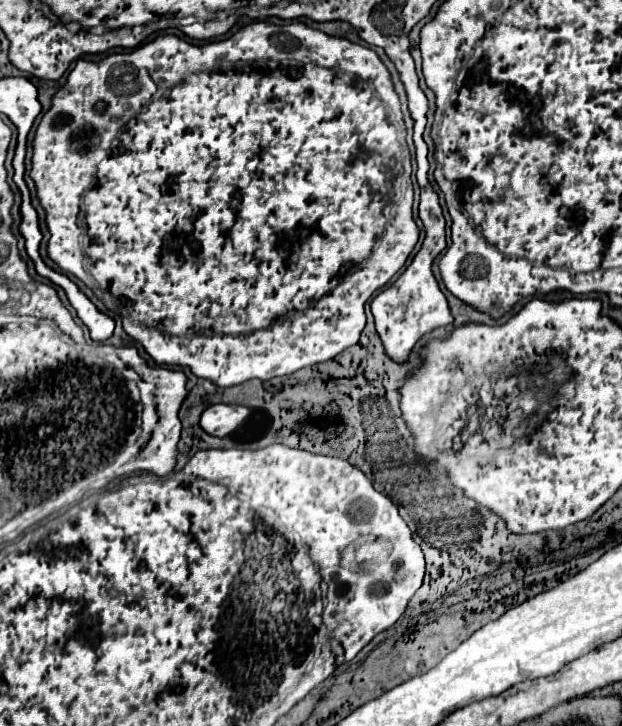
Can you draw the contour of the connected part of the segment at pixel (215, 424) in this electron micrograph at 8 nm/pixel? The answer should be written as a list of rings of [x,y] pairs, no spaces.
[[[211,405],[207,411],[203,411],[201,427],[215,437],[225,437],[233,433],[247,417],[251,409],[243,405]]]

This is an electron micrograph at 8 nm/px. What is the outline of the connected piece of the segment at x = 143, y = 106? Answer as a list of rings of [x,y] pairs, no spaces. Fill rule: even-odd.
[[[251,23],[247,27],[243,27],[241,31],[237,31],[235,35],[223,39],[223,41],[213,41],[213,43],[203,43],[203,45],[191,45],[175,35],[161,35],[151,43],[145,43],[137,49],[133,49],[129,55],[109,55],[101,61],[85,61],[79,59],[75,69],[69,73],[69,79],[65,83],[63,89],[59,89],[53,97],[53,105],[51,109],[43,115],[37,133],[35,133],[35,141],[33,141],[33,169],[31,169],[31,179],[35,181],[37,187],[37,197],[47,213],[47,227],[51,233],[47,251],[49,257],[65,271],[75,275],[77,279],[81,279],[87,287],[93,289],[93,293],[97,293],[97,297],[105,303],[107,309],[117,311],[123,317],[123,329],[127,331],[129,337],[133,337],[135,341],[139,341],[145,351],[153,357],[155,363],[159,365],[181,365],[181,367],[189,367],[193,371],[193,375],[203,377],[203,379],[211,379],[217,385],[223,387],[231,387],[231,385],[239,385],[245,383],[249,379],[273,379],[279,375],[291,375],[307,365],[315,365],[327,359],[333,359],[335,355],[339,355],[341,351],[345,351],[347,347],[355,345],[359,341],[359,335],[365,327],[365,303],[371,299],[371,295],[381,289],[407,261],[407,257],[411,255],[413,247],[417,245],[419,239],[419,227],[415,225],[413,217],[411,217],[411,205],[413,205],[413,187],[411,187],[412,166],[410,158],[407,157],[407,147],[405,147],[405,125],[403,125],[403,117],[401,117],[401,103],[399,97],[393,89],[391,83],[391,75],[387,71],[387,67],[381,63],[381,59],[377,57],[377,53],[369,47],[363,45],[355,45],[349,43],[347,39],[341,37],[329,37],[317,29],[311,29],[303,23],[289,23],[289,25],[271,25],[271,23]],[[103,101],[107,105],[111,105],[111,113],[95,113],[95,105]],[[125,319],[131,319],[133,325],[125,325]]]

